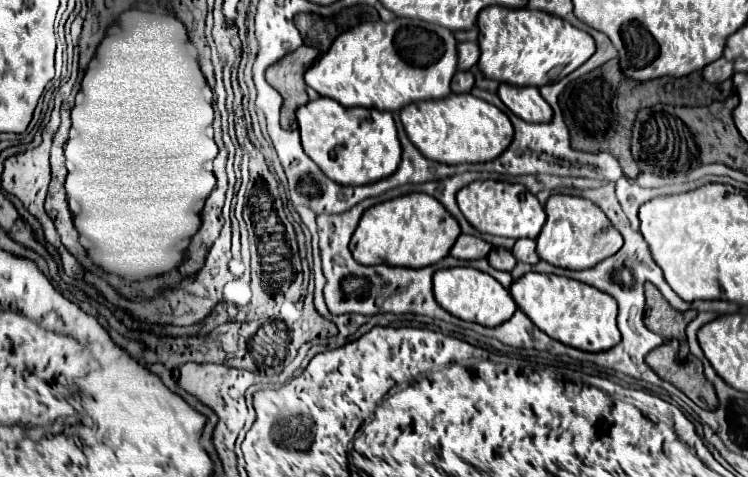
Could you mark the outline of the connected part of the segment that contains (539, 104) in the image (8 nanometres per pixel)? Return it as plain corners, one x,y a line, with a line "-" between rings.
500,84
500,100
526,122
548,122
552,118
550,104
540,96
538,88
518,88
512,84

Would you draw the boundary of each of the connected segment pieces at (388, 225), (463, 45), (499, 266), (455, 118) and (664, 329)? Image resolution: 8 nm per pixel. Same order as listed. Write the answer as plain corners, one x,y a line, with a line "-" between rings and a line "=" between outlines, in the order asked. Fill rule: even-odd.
406,194
386,202
380,202
368,208
356,232
350,240
350,252
360,264
390,264
390,266
408,266
422,268
436,264
448,256
456,238
460,236
460,226
456,218
428,194
=
460,42
458,44
458,70
470,70
480,56
480,48
476,42
=
502,246
490,250
490,254
488,254
488,262
490,262
490,266
494,266
496,270
506,270
506,272
510,272
510,270
516,266
516,258
514,258
514,254
512,254
510,250
502,248
=
450,94
440,100
412,102
400,110
400,120
410,142
426,158
444,164
494,160
508,148
514,134
504,112
472,94
=
646,284
646,314
644,314
644,324
660,334
666,340
678,340
680,342
680,358
688,356
688,344
686,344
686,326
690,320
696,318
696,310
688,312
678,312
674,310
660,290
654,284

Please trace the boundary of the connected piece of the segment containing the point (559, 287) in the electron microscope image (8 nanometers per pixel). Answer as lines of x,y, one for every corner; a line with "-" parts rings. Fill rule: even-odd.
528,272
522,278
514,280
510,286
510,294
518,308
550,338
584,350
584,352
600,352
616,346
620,342
620,332
616,326
618,304
606,292
592,288
584,282
570,280
566,276
556,274
538,274

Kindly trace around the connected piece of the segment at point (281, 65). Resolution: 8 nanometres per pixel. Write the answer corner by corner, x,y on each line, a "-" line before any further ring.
300,46
292,54
280,58
280,62
272,64
266,70
266,82
280,92
282,96
282,126
286,130
296,130
296,110
308,102
306,84
304,84
304,70
316,62
320,50
314,46

